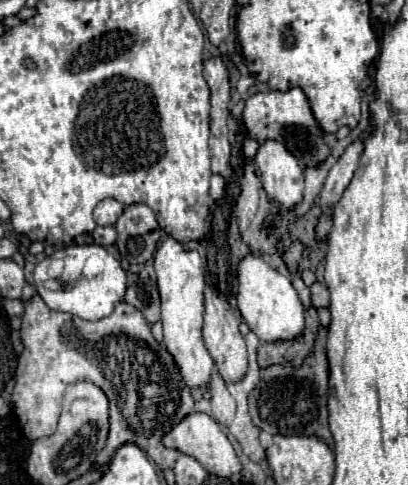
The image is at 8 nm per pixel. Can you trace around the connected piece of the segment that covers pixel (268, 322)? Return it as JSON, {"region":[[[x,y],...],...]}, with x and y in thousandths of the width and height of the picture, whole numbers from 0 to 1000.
{"region":[[[603,526],[583,555],[578,555],[583,596],[578,596],[578,625],[598,666],[613,674],[618,687],[632,691],[637,703],[681,703],[681,699],[716,699],[740,687],[745,678],[745,633],[740,621],[716,592],[711,575],[686,567],[672,551],[662,551],[647,530],[637,526]]]}

